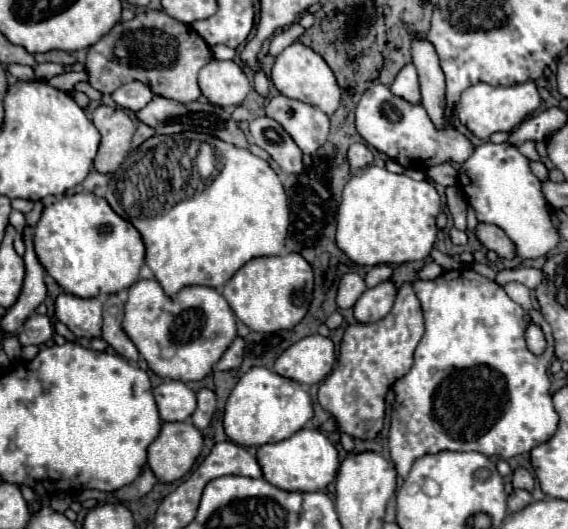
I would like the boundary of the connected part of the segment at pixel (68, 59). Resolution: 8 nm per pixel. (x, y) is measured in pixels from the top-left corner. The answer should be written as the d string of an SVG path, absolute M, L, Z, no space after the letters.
M52 50L52 52L46 52L46 54L36 54L34 58L36 58L38 64L42 64L42 62L60 62L64 66L70 66L70 64L76 62L76 58L72 54L62 52L62 50Z

